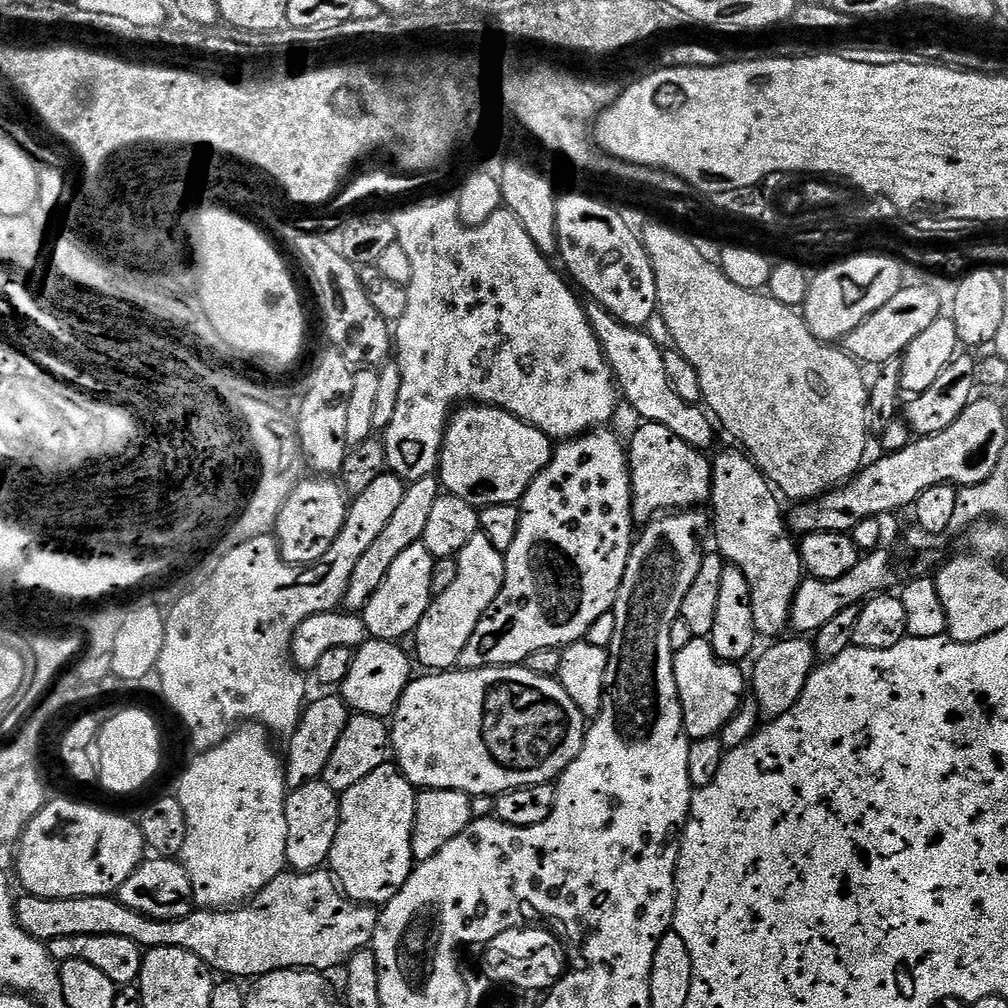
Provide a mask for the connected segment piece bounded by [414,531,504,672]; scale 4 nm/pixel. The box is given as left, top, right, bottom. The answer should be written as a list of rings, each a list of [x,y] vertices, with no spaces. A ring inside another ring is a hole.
[[[476,532],[474,538],[462,546],[455,562],[454,582],[446,586],[442,595],[433,599],[414,633],[415,663],[424,667],[421,669],[432,672],[447,672],[459,665],[462,650],[466,650],[466,642],[470,642],[470,634],[474,634],[478,622],[486,610],[490,610],[494,598],[498,598],[504,581],[504,553],[494,550],[490,538],[486,538],[484,532]]]

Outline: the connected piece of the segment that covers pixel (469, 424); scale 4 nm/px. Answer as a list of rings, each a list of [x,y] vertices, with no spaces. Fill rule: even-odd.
[[[464,406],[449,419],[448,427],[444,429],[442,443],[438,448],[438,479],[442,485],[443,491],[447,493],[447,495],[462,498],[467,504],[472,505],[472,507],[477,510],[481,508],[497,508],[503,504],[519,505],[526,494],[526,490],[534,482],[534,478],[538,478],[540,471],[552,460],[553,451],[553,441],[546,433],[538,431],[536,427],[532,424],[528,424],[524,420],[519,420],[517,416],[511,416],[511,414],[505,412],[503,408],[494,408],[491,406]]]

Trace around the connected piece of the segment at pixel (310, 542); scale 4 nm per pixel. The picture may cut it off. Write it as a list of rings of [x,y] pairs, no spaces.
[[[308,480],[305,484],[297,483],[294,491],[288,496],[288,501],[284,503],[274,525],[274,533],[280,539],[280,556],[288,564],[295,566],[311,566],[319,562],[324,557],[326,550],[330,548],[346,518],[350,507],[350,496],[343,483],[332,480]]]

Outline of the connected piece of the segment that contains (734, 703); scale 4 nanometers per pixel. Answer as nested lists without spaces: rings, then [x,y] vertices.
[[[704,638],[692,639],[688,646],[675,653],[672,669],[684,715],[684,734],[689,741],[715,737],[741,709],[740,695],[746,692],[746,676],[736,668],[739,667],[735,663],[721,660]]]

